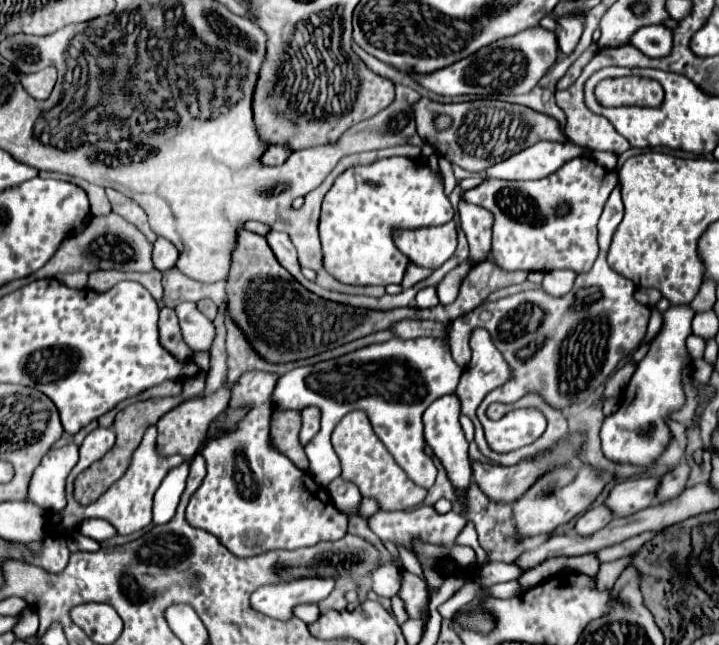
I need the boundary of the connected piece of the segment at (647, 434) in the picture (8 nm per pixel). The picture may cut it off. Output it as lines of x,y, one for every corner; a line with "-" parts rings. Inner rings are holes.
672,305
664,313
664,327
652,341
650,351
638,363
636,373
622,393
622,403
616,413
604,419
600,429
602,453
612,463
630,463
638,467
652,467
672,441
668,419
686,403
684,371
690,369
690,353
686,339
692,335
694,311
688,305

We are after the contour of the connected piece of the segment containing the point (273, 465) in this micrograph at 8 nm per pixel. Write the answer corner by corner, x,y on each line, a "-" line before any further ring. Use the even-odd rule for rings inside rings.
246,371
238,377
236,383
232,383
232,409
246,409
248,413
240,419
240,425
236,425
234,431
222,433
218,437
212,437
204,443
202,455
206,459
206,477
200,485
200,489
192,495
186,519
192,527
200,527
210,531
220,539
222,545
226,545
234,555
238,557
252,557
266,553
270,549
300,549
310,547
320,541
330,539
342,539
346,535
346,523
348,515
338,511
324,487
318,487
318,483
312,479
310,473
300,471
284,453
280,453
270,437
270,419
274,413
272,405
272,391
276,387
278,373
268,371

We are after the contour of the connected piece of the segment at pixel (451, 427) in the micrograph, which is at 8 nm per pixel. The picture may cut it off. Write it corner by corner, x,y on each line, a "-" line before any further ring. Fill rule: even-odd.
456,393
444,395
440,399
436,399
426,411
424,411
424,437
426,443
434,449
434,455
440,457
440,461
444,463
450,481
454,483
456,489
464,489
470,483
472,477
472,465
468,459
468,441
464,437
464,431
460,427
460,399
456,399

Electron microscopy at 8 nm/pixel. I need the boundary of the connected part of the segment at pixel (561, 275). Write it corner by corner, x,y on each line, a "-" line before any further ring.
562,269
562,271
546,271
544,273
544,281
542,281
542,289
548,291
550,295
564,295
572,289
574,285
574,279
576,279
576,273
574,271
568,271
568,269

